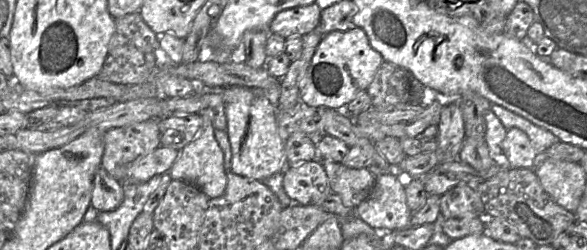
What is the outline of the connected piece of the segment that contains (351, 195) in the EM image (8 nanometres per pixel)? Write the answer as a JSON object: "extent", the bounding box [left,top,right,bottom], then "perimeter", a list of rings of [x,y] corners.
{"extent":[318,160,377,214],"perimeter":[[[318,160],[326,171],[331,191],[338,194],[354,214],[354,209],[370,195],[377,176],[369,168],[353,169],[342,163]]]}

